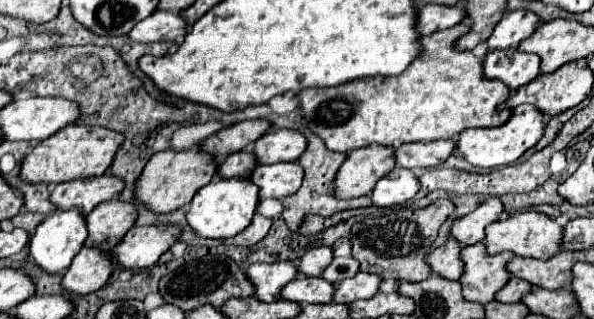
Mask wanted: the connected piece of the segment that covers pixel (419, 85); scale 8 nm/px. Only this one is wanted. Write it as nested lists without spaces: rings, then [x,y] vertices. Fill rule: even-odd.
[[[469,25],[437,31],[421,39],[423,55],[397,77],[355,79],[337,87],[309,87],[299,93],[305,121],[321,135],[331,151],[347,153],[371,143],[399,147],[415,141],[457,137],[469,127],[499,127],[509,121],[511,109],[501,109],[509,87],[497,79],[485,79],[483,59],[471,51],[459,51],[455,41],[469,33]]]

